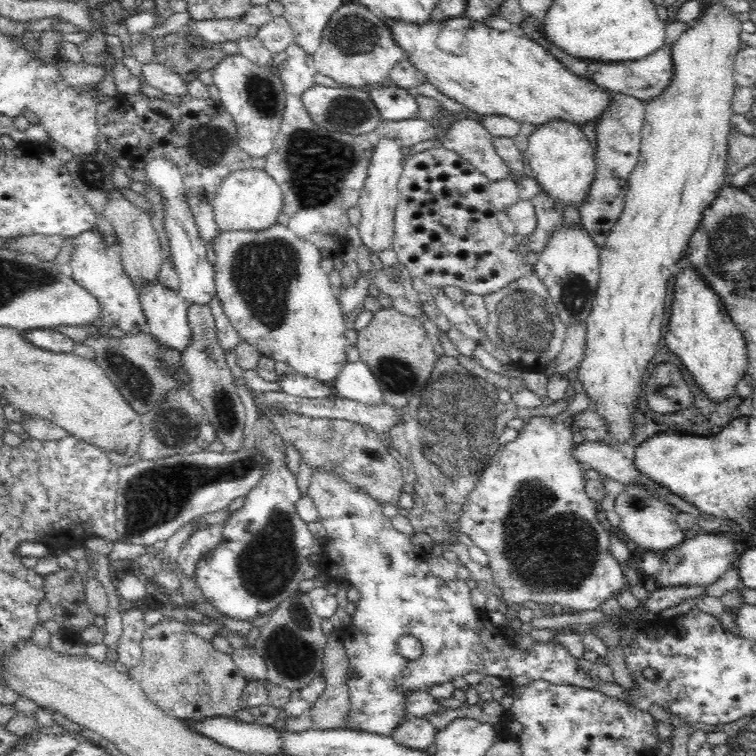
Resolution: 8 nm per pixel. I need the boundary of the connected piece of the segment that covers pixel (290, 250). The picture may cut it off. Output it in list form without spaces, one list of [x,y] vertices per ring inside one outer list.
[[[276,223],[274,226],[266,228],[266,230],[230,230],[228,232],[218,230],[216,238],[212,238],[212,242],[210,243],[212,243],[216,255],[213,264],[216,295],[222,303],[225,315],[238,331],[240,340],[256,348],[260,354],[273,358],[277,363],[286,363],[292,366],[296,372],[304,376],[310,376],[310,378],[316,379],[316,381],[332,384],[337,378],[338,373],[342,370],[342,367],[347,363],[347,346],[349,345],[348,341],[346,341],[347,329],[345,322],[347,316],[339,305],[337,294],[330,287],[328,273],[320,267],[320,262],[323,259],[321,250],[311,242],[300,238],[293,230],[282,226],[280,223]]]

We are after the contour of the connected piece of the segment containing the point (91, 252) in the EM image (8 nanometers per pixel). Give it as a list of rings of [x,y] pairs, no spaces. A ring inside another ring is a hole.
[[[92,228],[74,237],[74,250],[68,264],[73,272],[71,277],[97,298],[104,325],[116,326],[124,334],[138,334],[140,330],[147,328],[147,320],[139,299],[139,289],[134,286],[123,269],[120,251],[110,247],[99,231]]]

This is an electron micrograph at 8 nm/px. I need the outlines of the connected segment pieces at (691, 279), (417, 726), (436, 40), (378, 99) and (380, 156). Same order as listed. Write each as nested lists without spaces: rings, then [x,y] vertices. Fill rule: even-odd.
[[[688,264],[675,274],[672,309],[668,331],[668,348],[682,361],[700,390],[712,400],[728,400],[736,394],[736,384],[747,370],[748,355],[742,331],[726,312],[722,299],[716,294],[696,267]]]
[[[410,716],[392,734],[393,739],[412,750],[426,751],[439,730],[428,719]]]
[[[463,15],[448,17],[444,22],[408,23],[393,18],[382,21],[406,58],[424,73],[432,86],[480,115],[507,116],[532,126],[561,118],[584,126],[587,122],[598,124],[602,110],[610,104],[609,91],[574,74],[526,35],[498,31]]]
[[[396,84],[376,86],[371,90],[370,96],[380,111],[382,120],[410,120],[419,116],[415,96],[408,93],[406,88]]]
[[[378,139],[374,146],[374,152],[372,152],[372,158],[370,158],[370,164],[368,164],[368,174],[357,204],[361,212],[361,220],[357,229],[362,244],[366,245],[368,254],[374,261],[378,251],[392,248],[395,212],[399,205],[400,194],[397,184],[404,166],[402,157],[406,152],[403,146],[400,146],[395,140]]]

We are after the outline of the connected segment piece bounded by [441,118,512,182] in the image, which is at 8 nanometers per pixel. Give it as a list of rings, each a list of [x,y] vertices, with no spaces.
[[[470,118],[455,120],[441,146],[464,157],[491,182],[512,178],[509,166],[495,149],[493,136],[481,121]]]

